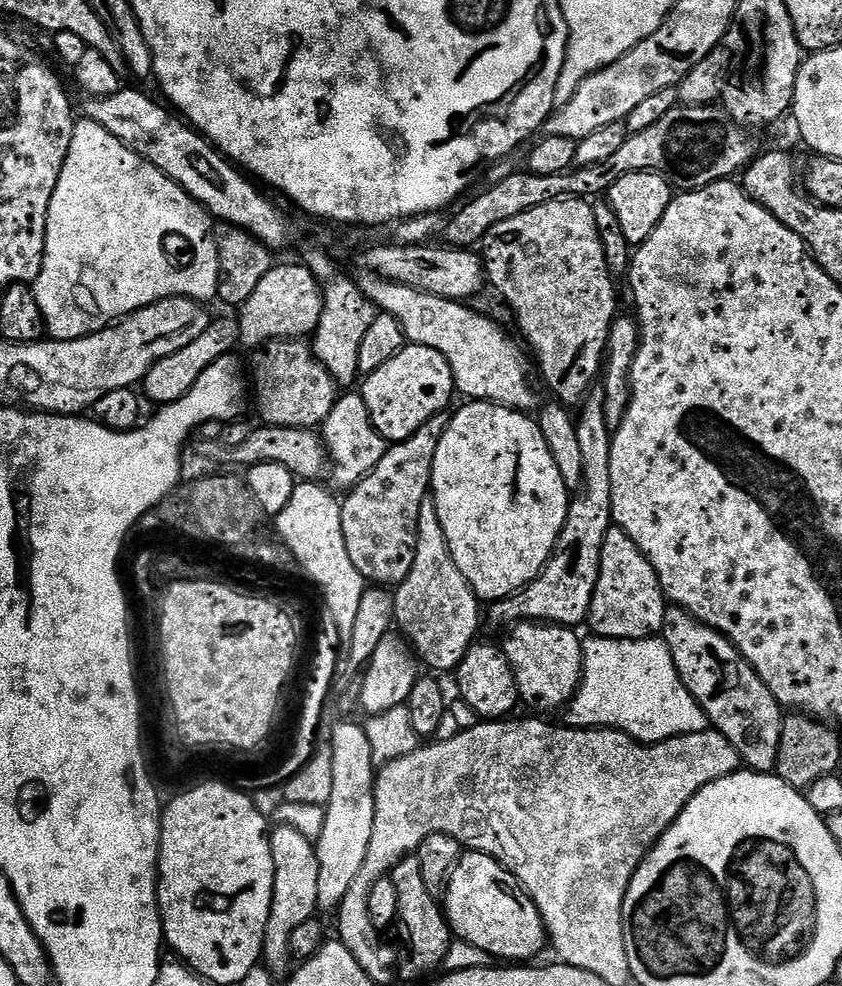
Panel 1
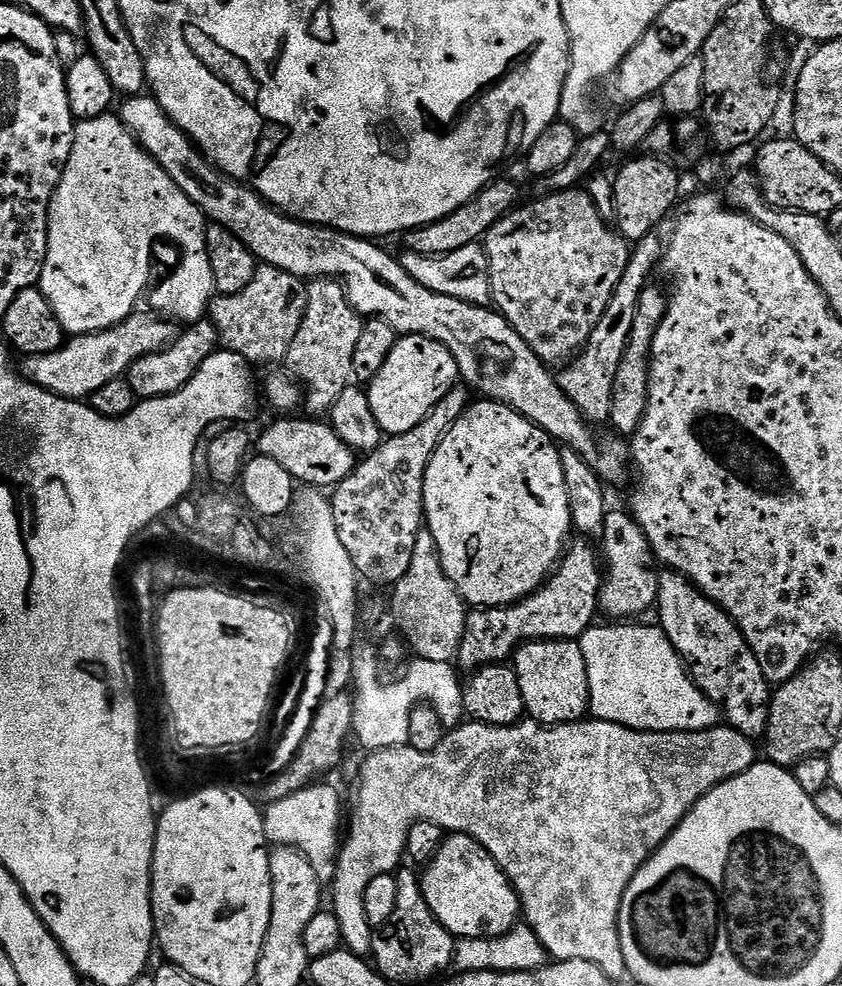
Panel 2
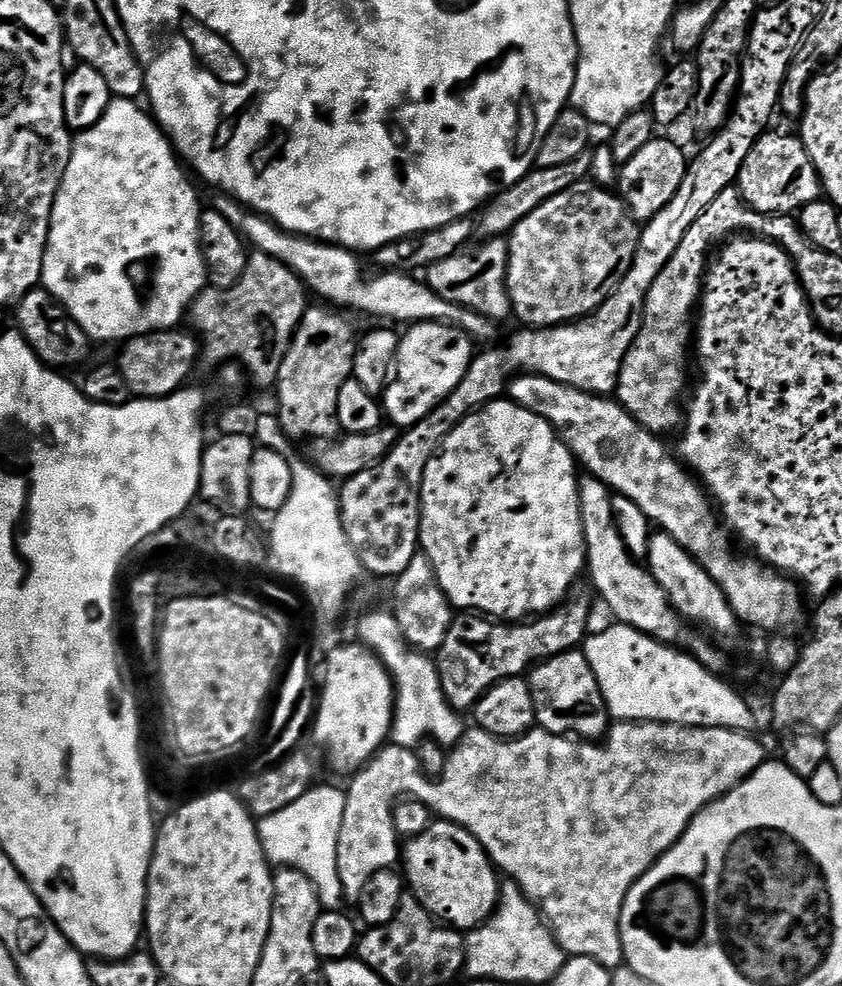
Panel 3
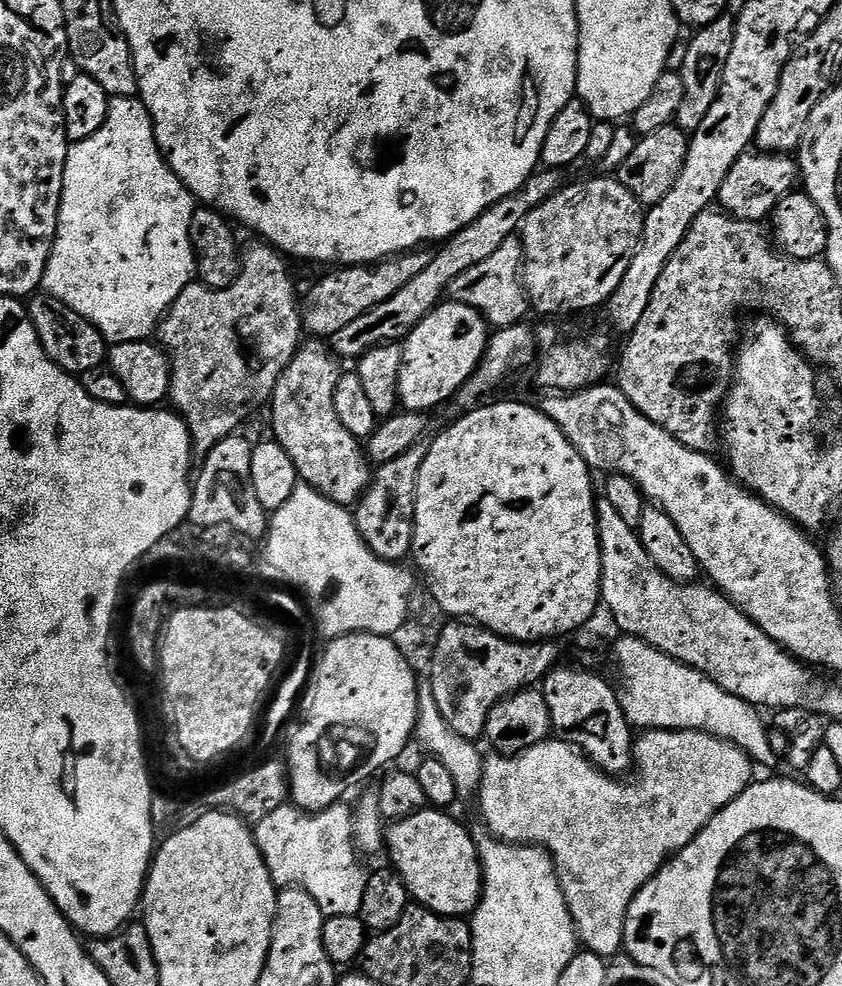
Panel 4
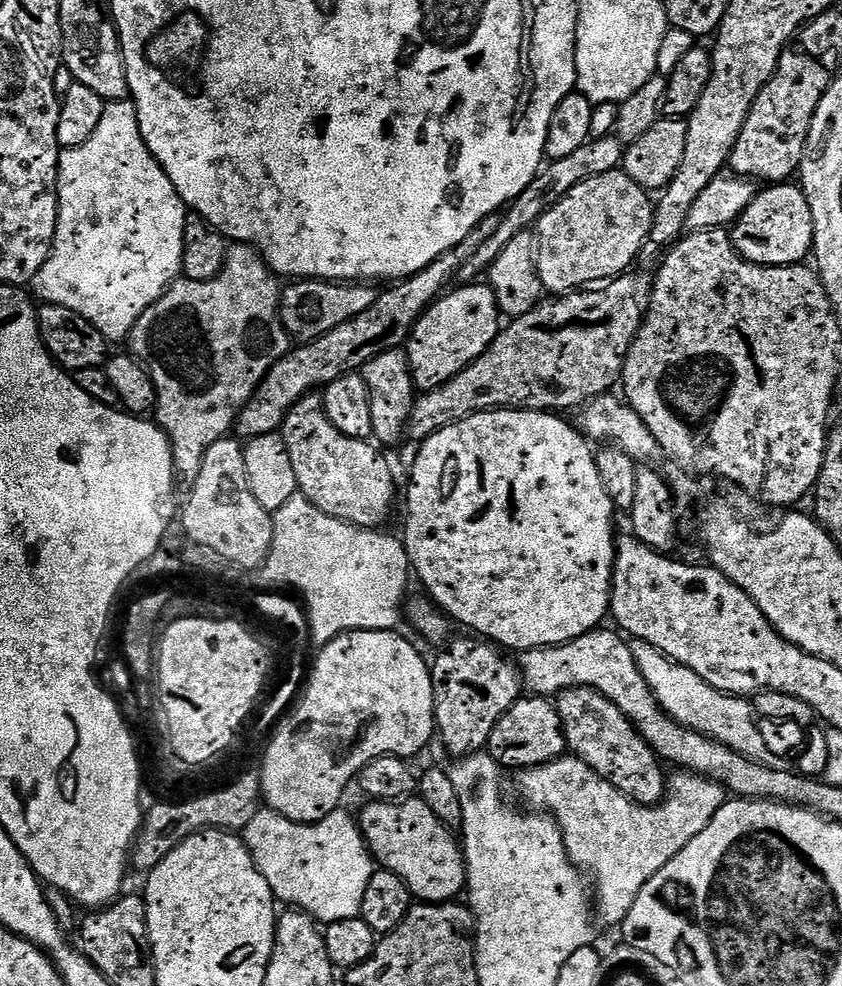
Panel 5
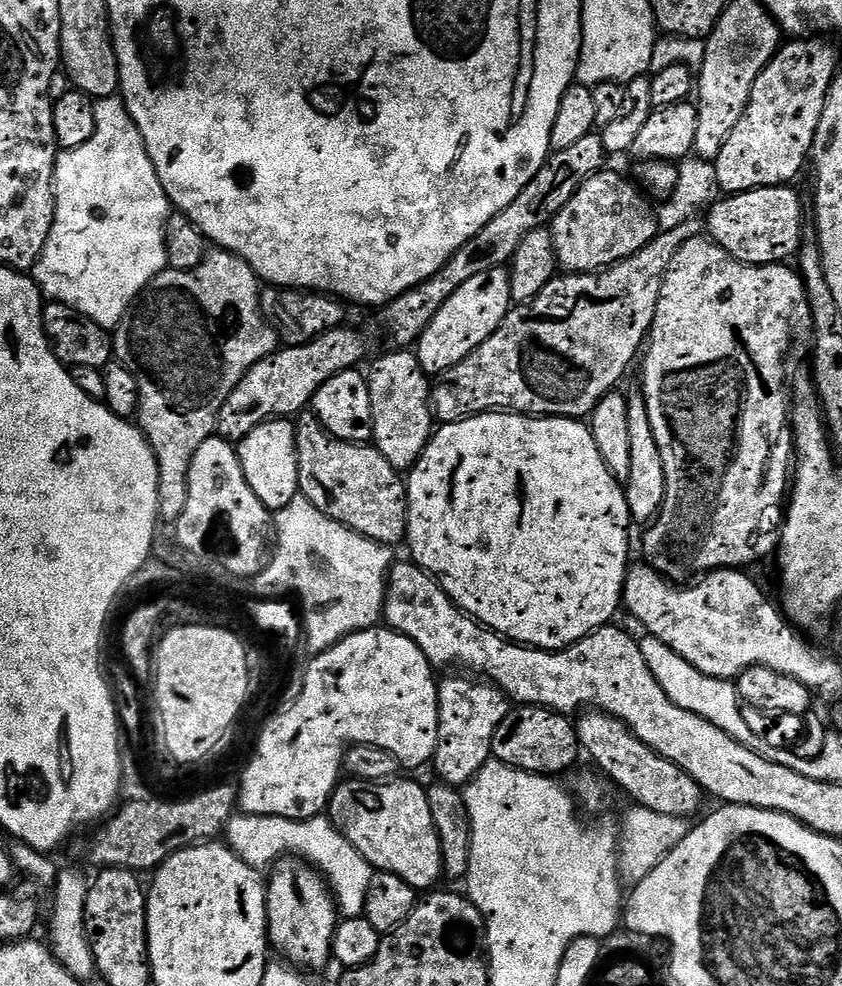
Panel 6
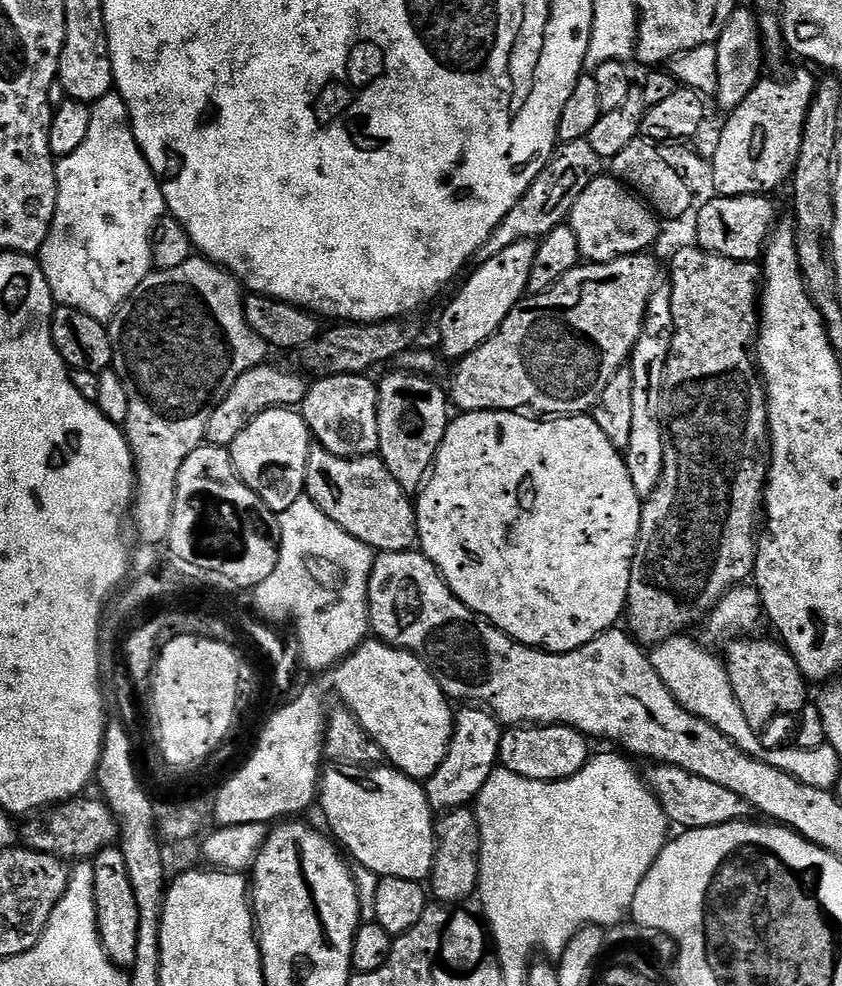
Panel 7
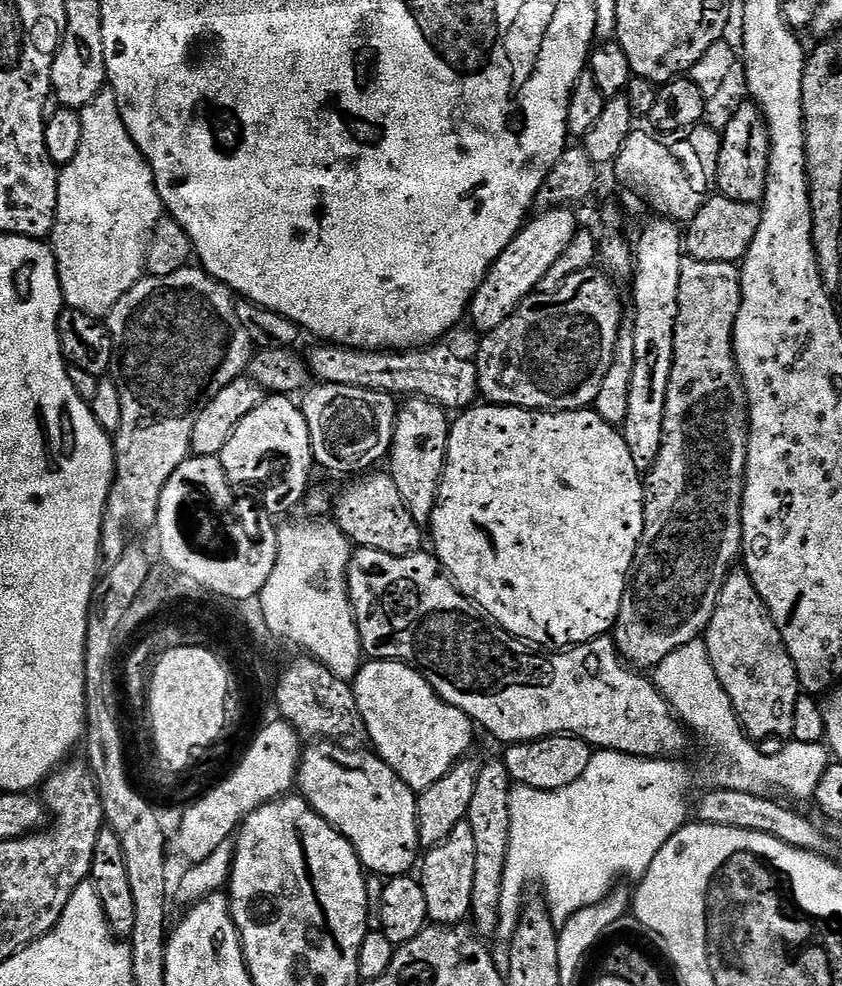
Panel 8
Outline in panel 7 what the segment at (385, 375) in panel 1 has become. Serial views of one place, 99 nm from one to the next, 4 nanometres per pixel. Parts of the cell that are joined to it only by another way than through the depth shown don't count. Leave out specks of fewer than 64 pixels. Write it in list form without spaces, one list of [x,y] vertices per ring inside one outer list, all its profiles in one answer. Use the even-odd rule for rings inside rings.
[[[535,240],[516,242],[490,258],[490,262],[471,269],[472,277],[456,292],[456,297],[444,308],[440,316],[440,348],[439,351],[459,362],[470,355],[478,346],[482,346],[506,322],[510,310],[525,299],[530,282],[530,269],[536,257]]]

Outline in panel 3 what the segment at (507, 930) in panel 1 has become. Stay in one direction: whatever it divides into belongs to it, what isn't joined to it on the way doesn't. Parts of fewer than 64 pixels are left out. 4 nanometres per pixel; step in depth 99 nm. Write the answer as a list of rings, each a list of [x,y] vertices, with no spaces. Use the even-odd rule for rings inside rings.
[[[433,819],[425,832],[403,845],[403,864],[402,872],[411,895],[445,926],[457,930],[480,928],[499,905],[502,880],[498,869],[478,838],[461,824]]]

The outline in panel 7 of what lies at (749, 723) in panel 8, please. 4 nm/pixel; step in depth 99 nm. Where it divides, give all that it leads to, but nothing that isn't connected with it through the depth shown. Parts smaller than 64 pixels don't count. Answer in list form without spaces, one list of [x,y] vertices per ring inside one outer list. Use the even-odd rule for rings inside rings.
[[[760,638],[731,641],[727,645],[726,667],[730,686],[734,690],[734,698],[738,698],[742,714],[746,714],[746,722],[750,722],[752,728],[760,730],[763,729],[763,724],[768,724],[779,716],[795,717],[803,712],[810,696],[808,696],[809,685],[798,670],[798,662],[794,662],[794,658],[783,643],[775,639],[772,639],[773,641],[756,639]]]

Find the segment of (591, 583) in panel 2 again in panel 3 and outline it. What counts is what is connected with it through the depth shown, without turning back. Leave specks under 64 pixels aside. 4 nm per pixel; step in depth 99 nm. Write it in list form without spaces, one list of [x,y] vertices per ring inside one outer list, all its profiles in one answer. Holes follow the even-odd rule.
[[[579,592],[569,595],[560,607],[527,622],[497,622],[483,614],[468,614],[465,620],[457,619],[434,656],[449,706],[464,714],[467,708],[468,711],[475,709],[480,697],[498,682],[523,677],[541,660],[579,649],[590,632],[588,619],[592,616],[593,600],[591,595]]]

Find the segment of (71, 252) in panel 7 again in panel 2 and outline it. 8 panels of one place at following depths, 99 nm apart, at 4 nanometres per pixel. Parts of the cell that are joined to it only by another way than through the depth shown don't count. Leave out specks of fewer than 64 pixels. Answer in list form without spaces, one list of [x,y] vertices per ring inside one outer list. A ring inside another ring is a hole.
[[[105,114],[93,120],[82,120],[76,124],[76,137],[72,143],[72,153],[68,159],[68,165],[64,168],[64,173],[60,179],[60,184],[56,187],[56,193],[52,199],[52,204],[48,207],[48,253],[46,262],[42,266],[40,283],[38,285],[40,293],[50,302],[58,322],[62,322],[65,333],[69,337],[85,336],[91,332],[101,332],[115,324],[121,324],[127,317],[137,311],[136,303],[140,300],[140,295],[148,288],[148,283],[152,280],[152,247],[156,240],[177,240],[180,243],[180,265],[161,282],[153,294],[152,300],[157,304],[159,311],[164,314],[171,314],[177,321],[184,320],[185,325],[195,324],[196,321],[205,319],[209,315],[210,305],[217,295],[216,283],[214,282],[214,270],[210,270],[210,254],[206,246],[206,217],[200,208],[178,190],[178,186],[168,177],[166,170],[149,156],[140,146],[140,141],[132,135],[132,131],[120,121],[119,115]]]

